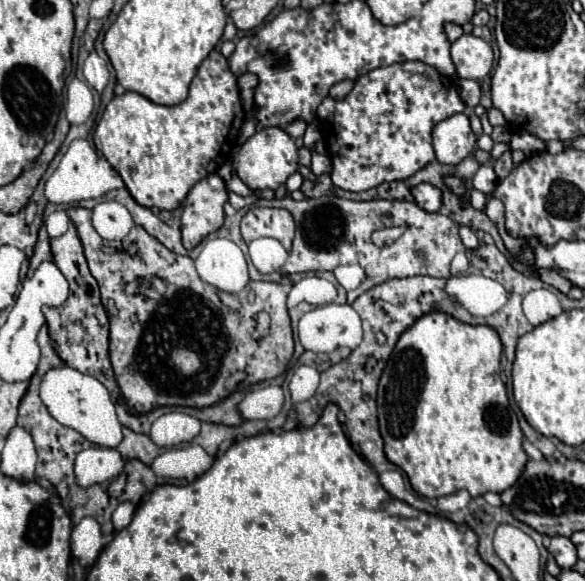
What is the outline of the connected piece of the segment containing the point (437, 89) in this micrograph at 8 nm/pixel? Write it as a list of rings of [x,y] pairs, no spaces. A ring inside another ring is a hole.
[[[422,61],[386,65],[358,77],[346,99],[332,101],[326,97],[316,111],[332,159],[334,185],[366,191],[384,181],[412,177],[434,161],[432,127],[460,111],[464,111],[464,103],[454,81]]]

